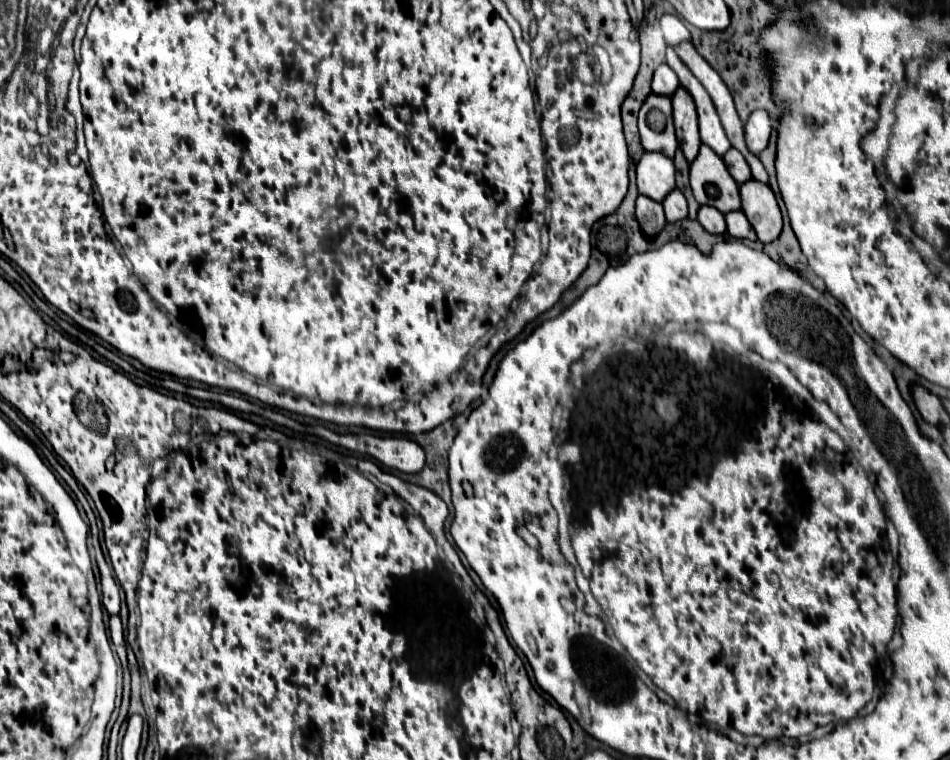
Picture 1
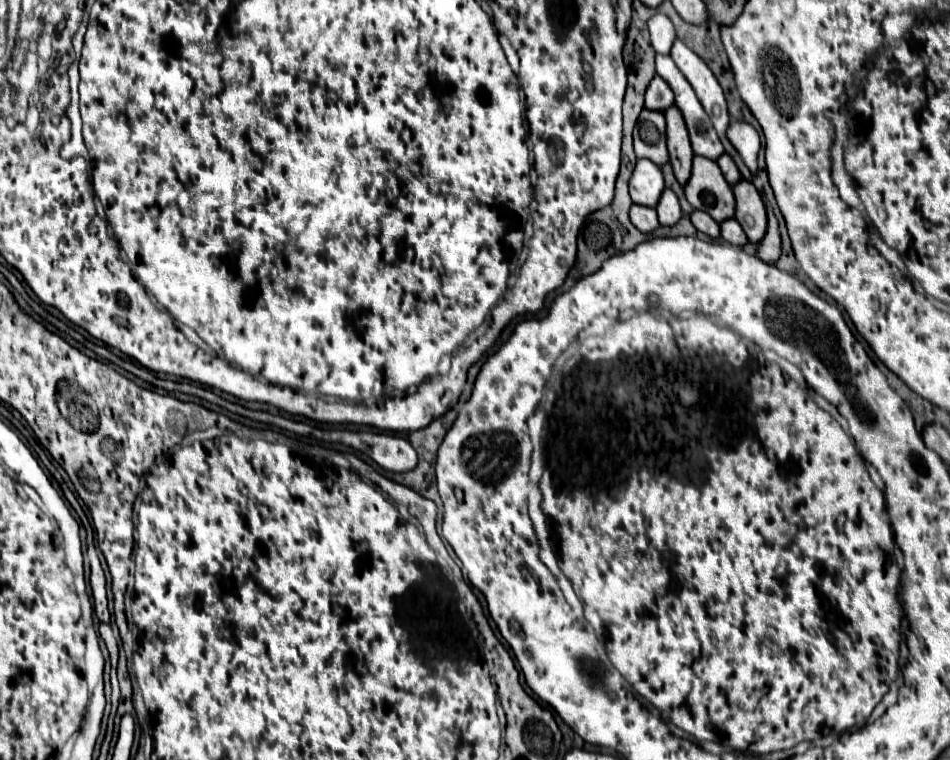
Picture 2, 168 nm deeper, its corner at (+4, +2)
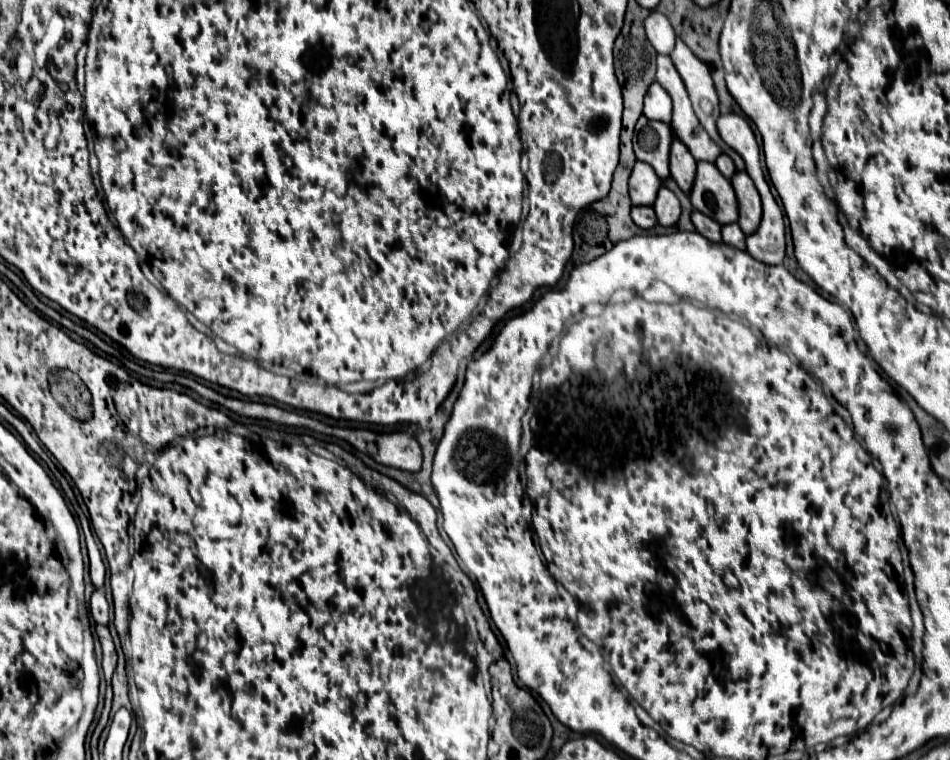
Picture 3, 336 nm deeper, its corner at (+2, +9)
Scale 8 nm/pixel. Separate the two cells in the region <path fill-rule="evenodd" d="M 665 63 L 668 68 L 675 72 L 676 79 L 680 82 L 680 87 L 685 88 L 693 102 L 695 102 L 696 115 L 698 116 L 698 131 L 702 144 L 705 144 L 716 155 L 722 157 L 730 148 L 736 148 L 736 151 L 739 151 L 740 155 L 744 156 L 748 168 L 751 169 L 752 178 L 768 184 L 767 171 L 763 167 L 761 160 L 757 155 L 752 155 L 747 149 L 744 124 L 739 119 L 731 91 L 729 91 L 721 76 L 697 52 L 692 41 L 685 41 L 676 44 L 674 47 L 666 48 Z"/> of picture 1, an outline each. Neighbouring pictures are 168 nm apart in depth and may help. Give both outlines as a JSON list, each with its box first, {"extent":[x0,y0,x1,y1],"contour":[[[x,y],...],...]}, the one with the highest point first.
[{"extent":[674,41,768,184],"contour":[[[685,41],[676,44],[674,46],[674,50],[676,52],[676,55],[679,56],[679,59],[683,63],[685,63],[688,71],[692,72],[692,76],[695,76],[696,80],[699,80],[699,83],[701,83],[703,85],[703,88],[705,88],[705,90],[707,91],[707,95],[711,97],[712,103],[717,110],[720,122],[723,125],[724,132],[727,135],[732,148],[736,148],[736,151],[739,151],[740,155],[744,156],[748,168],[751,169],[752,178],[759,182],[763,182],[764,184],[768,184],[767,171],[763,167],[761,160],[757,155],[752,155],[752,153],[747,149],[744,136],[744,124],[742,123],[741,119],[739,119],[740,117],[738,116],[731,91],[729,91],[729,88],[727,88],[725,82],[723,82],[723,80],[721,79],[721,76],[719,76],[714,68],[707,63],[707,60],[705,60],[705,58],[703,58],[703,56],[701,56],[701,54],[697,52],[697,49],[696,47],[694,47],[692,41]]]},{"extent":[665,47,732,157],"contour":[[[674,47],[666,48],[665,63],[668,68],[675,72],[676,79],[680,82],[680,87],[685,88],[688,95],[695,102],[698,131],[702,144],[711,148],[716,155],[723,157],[732,146],[724,132],[711,97],[707,95],[707,91],[699,83],[699,80],[692,76],[692,72],[688,71],[685,63],[676,55]]]}]

